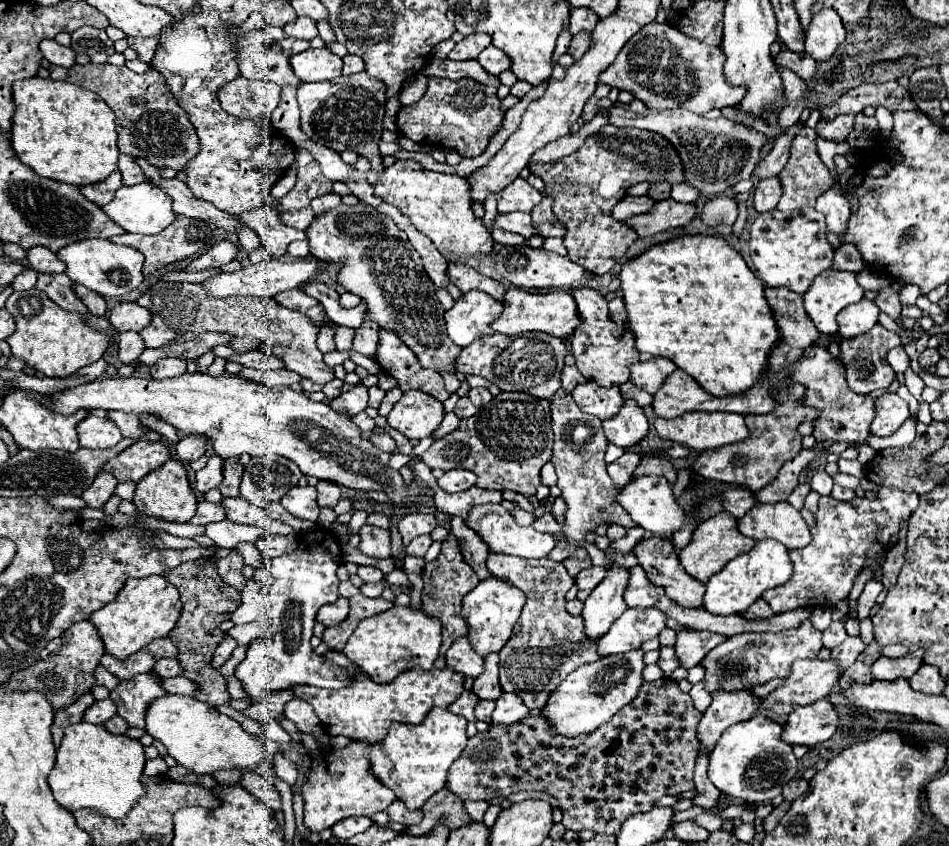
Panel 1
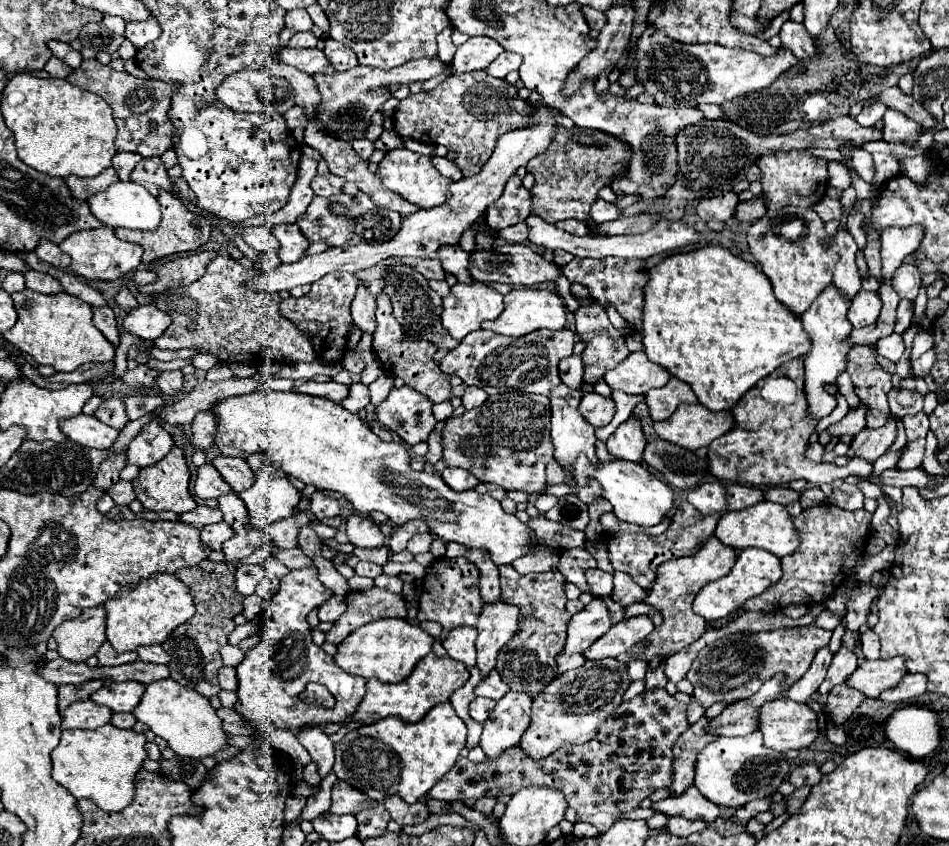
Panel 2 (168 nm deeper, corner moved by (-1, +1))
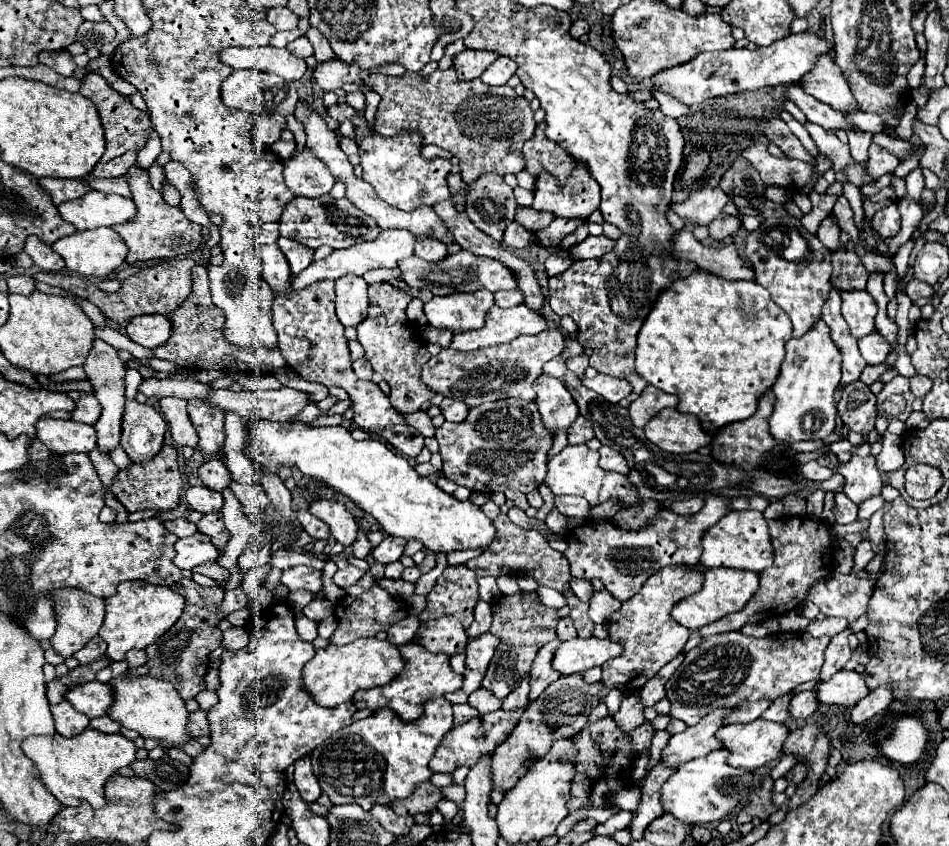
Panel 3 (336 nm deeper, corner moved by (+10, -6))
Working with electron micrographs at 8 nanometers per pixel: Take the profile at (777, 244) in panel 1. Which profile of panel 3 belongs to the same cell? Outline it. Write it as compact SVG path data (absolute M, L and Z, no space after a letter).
M792 217L790 219L782 219L782 221L778 221L778 229L780 227L782 227L782 231L788 231L792 227L800 231L800 235L810 245L810 257L808 259L802 259L798 263L786 261L782 257L782 245L778 245L770 237L770 229L772 227L768 223L762 223L762 227L758 231L752 231L748 235L748 239L746 239L746 257L750 259L752 269L756 273L756 283L766 287L770 291L770 295L772 295L772 301L788 313L788 317L792 321L792 327L794 327L792 337L802 337L820 319L822 305L828 299L828 293L832 289L832 285L830 285L830 273L832 273L830 257L832 257L832 253L820 243L820 239L816 235L808 233L806 229L802 229L798 219L792 219Z

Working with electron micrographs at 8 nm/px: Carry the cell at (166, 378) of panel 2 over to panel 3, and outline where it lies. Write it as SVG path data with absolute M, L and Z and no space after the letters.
M164 397L164 399L160 399L158 405L160 405L160 413L164 415L164 419L170 425L170 433L172 433L172 439L176 441L176 445L198 447L198 433L188 417L186 401L178 399L178 397Z

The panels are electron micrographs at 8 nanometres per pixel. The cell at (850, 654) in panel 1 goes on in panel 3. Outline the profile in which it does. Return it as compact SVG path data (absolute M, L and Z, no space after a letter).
M802 691L796 697L792 697L788 705L788 713L794 719L808 719L818 709L816 697L812 697L812 691Z

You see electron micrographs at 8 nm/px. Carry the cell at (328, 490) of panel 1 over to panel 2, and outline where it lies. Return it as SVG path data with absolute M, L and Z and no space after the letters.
M317 494L311 498L311 512L317 518L330 518L339 514L339 502L333 498L327 498L323 494Z

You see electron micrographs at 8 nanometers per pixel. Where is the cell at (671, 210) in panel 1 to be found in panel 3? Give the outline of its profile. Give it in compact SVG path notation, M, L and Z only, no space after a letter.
M588 235L582 243L570 247L568 253L570 253L574 259L578 259L578 261L582 261L582 259L598 259L598 257L602 257L604 253L608 253L612 247L614 247L614 241L612 241L612 239L608 239L608 237L604 237L604 235L600 235L600 237Z

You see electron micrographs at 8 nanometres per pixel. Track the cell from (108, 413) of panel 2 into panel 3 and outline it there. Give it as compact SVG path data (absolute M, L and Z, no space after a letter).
M82 395L78 401L76 401L76 407L74 411L70 413L70 419L72 421L80 421L80 423L88 423L88 425L94 425L100 417L100 403L96 401L94 395Z

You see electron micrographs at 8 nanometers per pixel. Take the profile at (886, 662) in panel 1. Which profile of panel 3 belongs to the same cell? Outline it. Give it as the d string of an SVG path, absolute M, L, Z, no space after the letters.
M838 671L826 681L818 681L814 691L818 703L824 705L842 705L842 707L854 707L860 699L868 695L866 687L866 675L856 671Z

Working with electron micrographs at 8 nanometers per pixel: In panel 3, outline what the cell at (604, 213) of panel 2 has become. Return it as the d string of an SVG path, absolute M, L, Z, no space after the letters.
M556 219L552 221L548 227L544 229L538 229L534 235L536 235L536 243L550 249L550 247L558 247L560 241L572 233L578 225L582 225L584 221L564 221L564 219Z

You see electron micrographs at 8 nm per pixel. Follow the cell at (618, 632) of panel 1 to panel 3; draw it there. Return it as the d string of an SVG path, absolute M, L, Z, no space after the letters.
M570 639L560 643L560 647L554 651L552 667L564 677L572 673L582 673L586 669L592 669L596 665L602 665L622 653L620 643L614 643L610 639Z

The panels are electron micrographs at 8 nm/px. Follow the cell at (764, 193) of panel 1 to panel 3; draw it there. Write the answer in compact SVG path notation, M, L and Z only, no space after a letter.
M722 213L720 217L716 217L716 219L708 225L708 231L710 231L710 237L712 237L712 239L722 241L724 237L734 235L740 227L742 227L742 223L740 223L740 217L738 217L738 215L726 215L726 213Z

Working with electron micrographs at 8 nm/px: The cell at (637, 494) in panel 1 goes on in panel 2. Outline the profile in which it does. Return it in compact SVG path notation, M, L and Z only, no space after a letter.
M579 458L579 462L575 462L575 478L579 484L587 484L587 478L597 478L599 484L603 486L605 500L611 502L615 516L623 522L649 528L659 524L667 516L667 512L673 508L673 488L667 482L655 478L655 474L649 472L645 466L635 462L615 460L609 464L591 466L587 458Z

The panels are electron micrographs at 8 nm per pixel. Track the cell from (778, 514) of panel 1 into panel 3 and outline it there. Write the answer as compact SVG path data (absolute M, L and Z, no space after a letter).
M728 511L716 525L712 525L702 537L702 559L700 565L704 569L714 567L728 567L728 569L742 569L760 573L762 569L770 567L772 557L772 541L768 533L768 523L760 511Z

